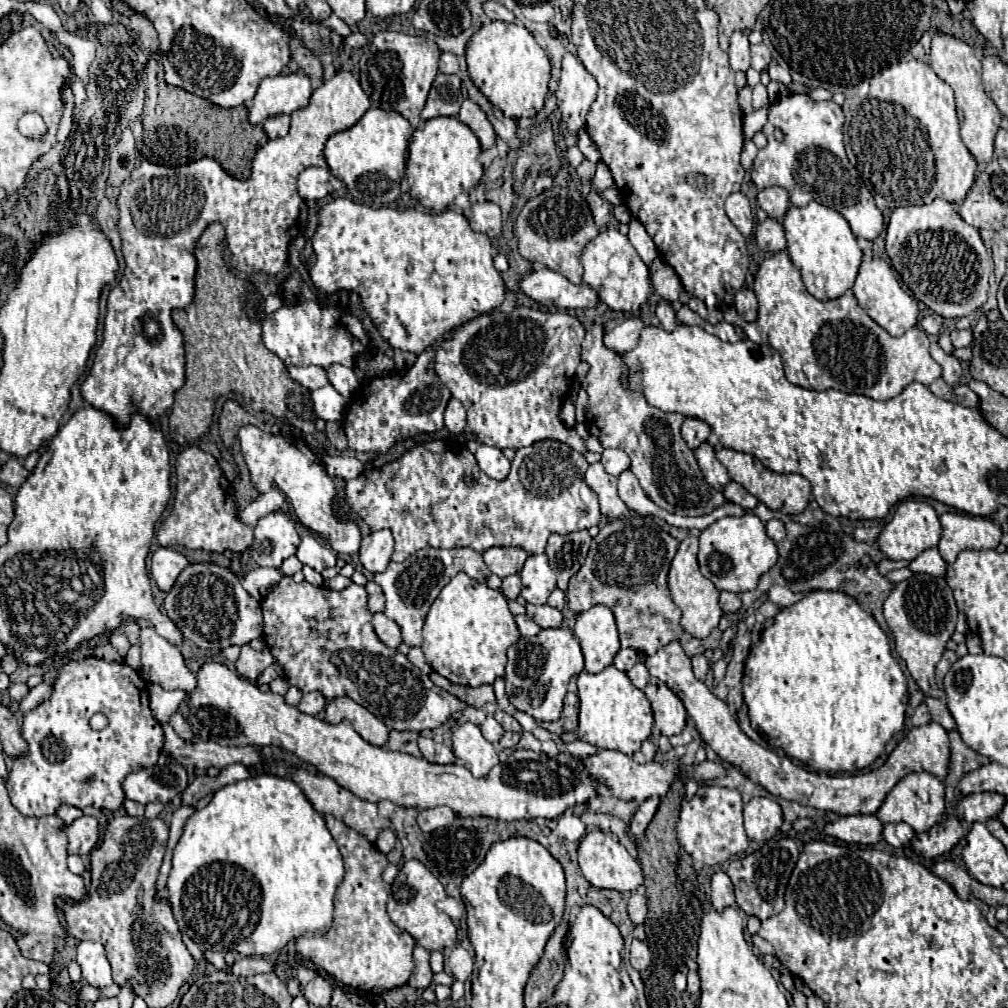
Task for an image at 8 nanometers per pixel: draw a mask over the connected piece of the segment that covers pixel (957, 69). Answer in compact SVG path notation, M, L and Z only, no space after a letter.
M934 33L932 37L932 51L930 51L930 67L934 73L946 81L956 95L956 107L958 107L958 117L960 117L960 137L966 149L972 153L978 165L988 163L994 157L994 135L1000 129L1000 111L994 105L994 101L984 93L982 87L982 63L976 57L974 49L952 35L942 35Z

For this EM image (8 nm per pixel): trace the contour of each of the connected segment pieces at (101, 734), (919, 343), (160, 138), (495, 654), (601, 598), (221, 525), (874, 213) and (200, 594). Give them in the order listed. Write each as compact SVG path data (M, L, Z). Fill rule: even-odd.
M96 657L72 661L60 669L52 697L24 715L22 735L28 741L30 749L26 757L14 761L14 767L6 781L6 789L12 799L12 805L26 817L52 815L60 805L74 805L80 809L84 809L86 805L94 805L98 809L116 811L126 799L122 789L124 777L132 771L152 767L164 743L160 723L152 717L148 705L146 683L144 679L140 679L138 671L128 665L108 663ZM94 713L104 713L108 717L106 729L94 731L90 727L88 721Z
M786 251L768 257L760 265L754 293L760 303L756 321L742 321L734 307L724 309L724 319L742 327L754 343L764 339L774 347L782 355L786 379L798 387L814 391L838 389L884 401L896 397L912 381L930 385L942 375L942 367L928 353L930 339L924 329L912 327L902 337L888 335L858 307L852 291L834 301L818 301L806 291L802 275Z
M154 55L146 65L148 89L156 89L154 95L146 95L146 103L158 103L152 113L146 109L142 115L144 123L144 145L142 157L150 163L174 167L186 165L188 161L198 161L202 157L210 157L218 161L224 171L236 179L248 179L252 169L252 157L258 147L262 147L268 137L262 127L250 125L246 105L238 105L232 109L218 107L206 99L200 99L180 87L170 87L162 81L162 65L160 55Z
M456 573L450 579L450 583L440 591L436 601L432 603L432 607L426 615L423 637L422 651L426 655L426 661L432 665L432 669L436 673L450 679L452 683L478 687L482 683L494 683L496 677L502 677L502 671L506 667L506 651L510 645L514 645L518 641L520 633L518 633L514 615L508 609L506 597L500 591L482 585L480 581L468 577L466 573Z
M630 513L610 521L592 539L584 565L568 583L568 609L582 613L592 605L606 605L614 613L620 645L632 647L642 655L652 655L666 643L680 639L684 633L680 627L680 613L676 613L676 605L666 587L666 575L676 547L678 541L662 531L652 517Z
M188 447L179 453L174 468L177 479L174 507L156 533L160 545L178 545L188 549L202 549L208 553L224 553L226 549L242 553L248 549L254 539L254 529L238 521L230 483L224 479L217 460L198 447Z
M792 93L778 99L768 107L768 121L762 129L768 145L758 149L750 177L758 191L772 185L786 189L790 195L790 205L804 207L810 201L818 201L820 205L836 209L848 221L856 237L872 241L880 235L884 219L872 193L866 189L856 167L844 153L842 127L844 113L834 101L812 101L806 93ZM772 127L778 127L784 133L782 141L774 137Z
M194 563L188 565L176 579L172 591L164 599L164 609L172 623L182 631L186 639L190 639L200 649L218 647L220 651L230 645L246 645L252 639L262 637L262 609L260 603L240 585L240 581L230 573L230 569L214 565L214 563Z

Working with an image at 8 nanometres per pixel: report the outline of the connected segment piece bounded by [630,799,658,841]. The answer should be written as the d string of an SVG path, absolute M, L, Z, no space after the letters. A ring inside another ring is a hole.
M646 799L646 801L638 807L638 811L634 813L634 817L632 817L632 821L630 821L630 833L632 833L632 837L634 837L636 841L644 835L644 831L646 831L646 827L648 827L648 823L652 821L656 809L658 809L658 801L656 801L656 799Z

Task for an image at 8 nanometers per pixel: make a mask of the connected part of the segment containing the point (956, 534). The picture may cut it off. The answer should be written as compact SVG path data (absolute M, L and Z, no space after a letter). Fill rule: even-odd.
M948 511L940 515L940 525L942 537L938 551L946 563L954 563L964 549L996 549L1002 537L1002 531L994 521L968 513Z

